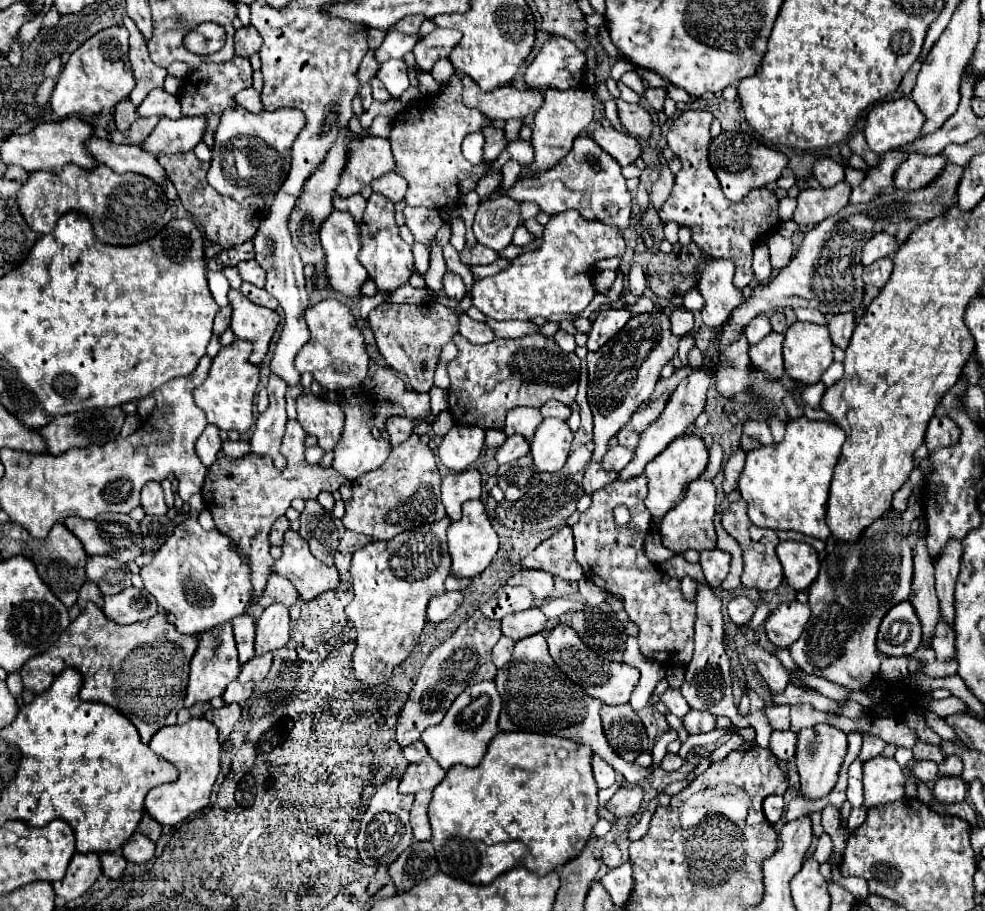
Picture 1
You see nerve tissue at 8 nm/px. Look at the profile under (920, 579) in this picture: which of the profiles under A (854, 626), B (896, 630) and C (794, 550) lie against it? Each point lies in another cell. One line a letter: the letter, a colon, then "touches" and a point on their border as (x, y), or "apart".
A: touches (912, 575)
B: touches (917, 619)
C: apart

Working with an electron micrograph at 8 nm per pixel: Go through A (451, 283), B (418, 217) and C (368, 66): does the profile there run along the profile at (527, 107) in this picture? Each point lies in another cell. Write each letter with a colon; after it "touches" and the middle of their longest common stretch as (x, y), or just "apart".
A: apart
B: apart
C: apart

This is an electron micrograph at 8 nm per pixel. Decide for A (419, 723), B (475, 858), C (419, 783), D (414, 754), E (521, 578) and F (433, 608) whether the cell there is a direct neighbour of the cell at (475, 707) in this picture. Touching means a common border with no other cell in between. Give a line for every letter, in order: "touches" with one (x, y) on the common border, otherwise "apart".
A: touches (452, 703)
B: touches (478, 763)
C: touches (437, 762)
D: touches (425, 746)
E: apart
F: apart

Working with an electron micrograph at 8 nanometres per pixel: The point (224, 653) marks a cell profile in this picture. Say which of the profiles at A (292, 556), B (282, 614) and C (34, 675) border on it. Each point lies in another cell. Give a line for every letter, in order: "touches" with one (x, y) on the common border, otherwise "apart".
A: apart
B: apart
C: touches (189, 670)

